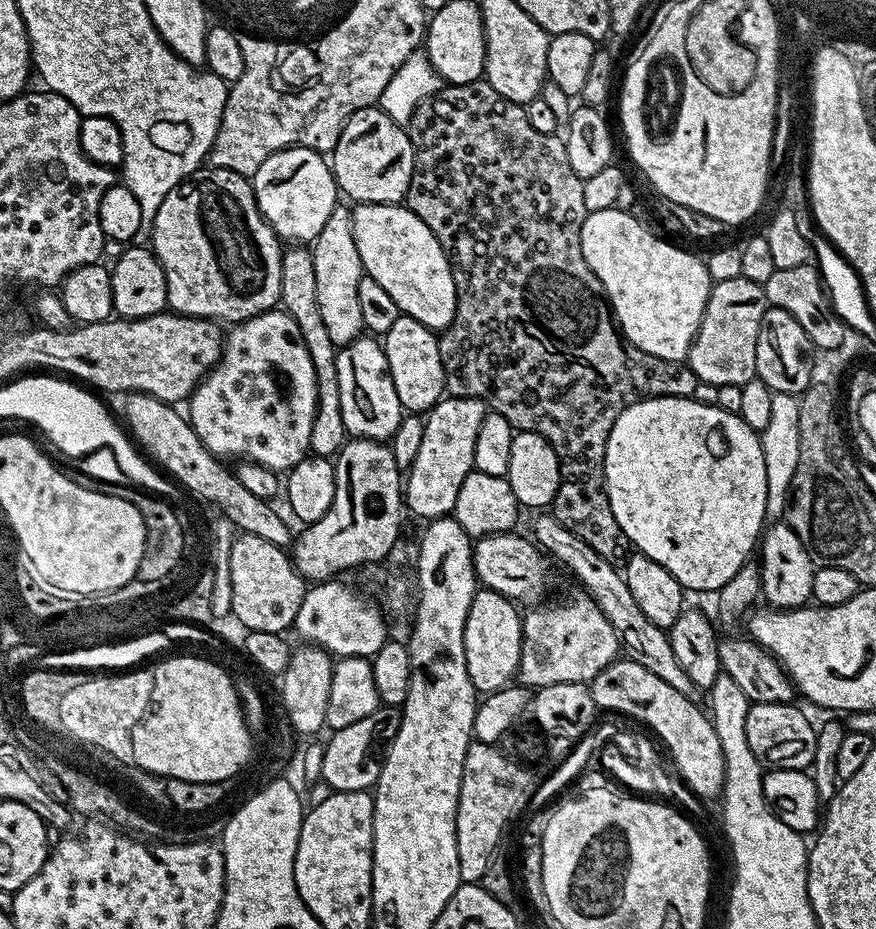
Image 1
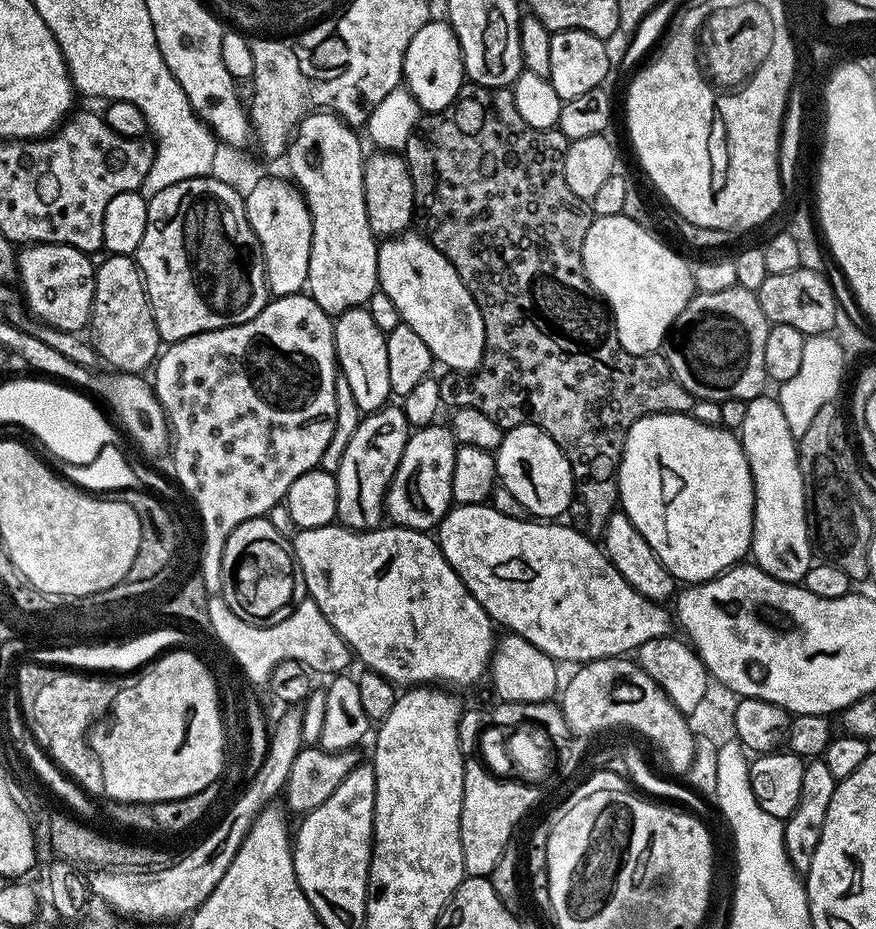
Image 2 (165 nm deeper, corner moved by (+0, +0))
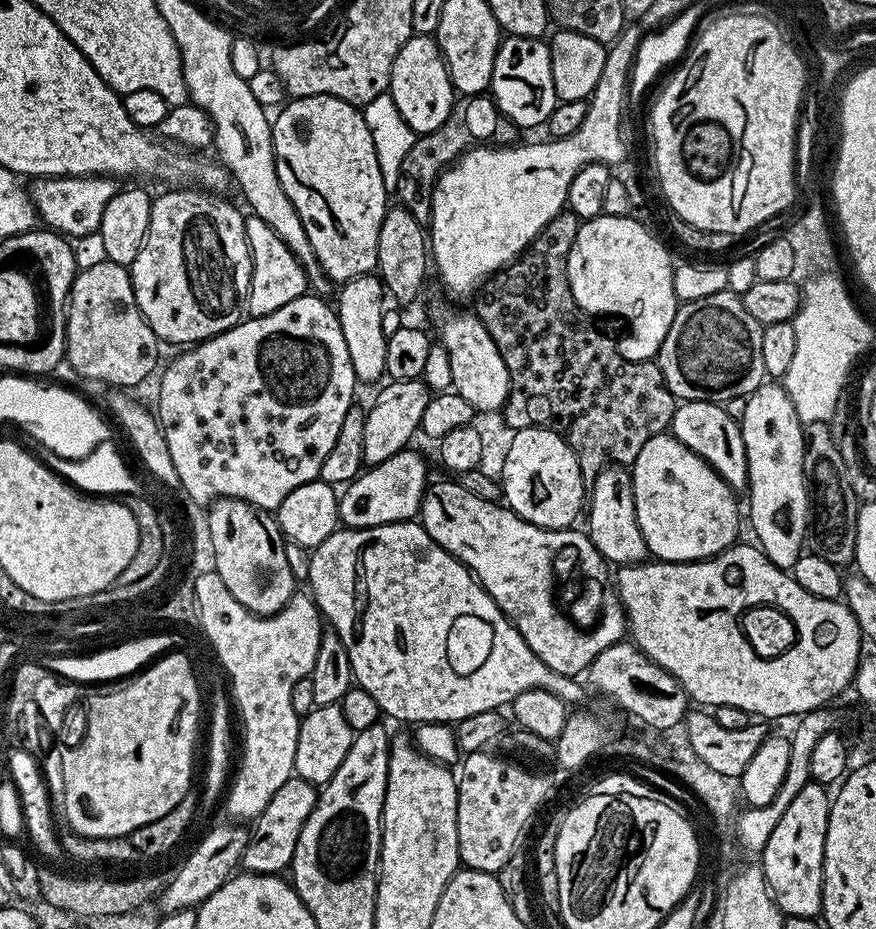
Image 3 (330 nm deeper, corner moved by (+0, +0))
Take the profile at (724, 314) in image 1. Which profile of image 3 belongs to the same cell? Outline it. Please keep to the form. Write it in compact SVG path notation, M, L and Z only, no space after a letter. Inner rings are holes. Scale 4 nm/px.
M727 290L718 294L710 294L710 298L698 298L681 303L674 314L674 322L670 322L670 330L666 330L666 338L662 342L658 353L658 363L662 374L666 378L666 386L672 391L677 401L685 400L705 400L711 404L724 404L730 398L736 398L738 395L751 396L755 388L759 388L765 383L764 367L762 366L762 325L751 314L746 311L743 299L737 293Z

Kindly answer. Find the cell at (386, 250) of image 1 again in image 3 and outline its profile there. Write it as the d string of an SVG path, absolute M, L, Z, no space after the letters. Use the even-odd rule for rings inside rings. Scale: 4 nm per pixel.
M440 308L436 312L436 328L440 331L438 342L450 358L454 391L466 398L477 413L499 413L508 400L508 371L506 362L502 362L502 354L498 354L498 346L494 346L494 338L490 338L479 316L472 310L459 312L456 308Z

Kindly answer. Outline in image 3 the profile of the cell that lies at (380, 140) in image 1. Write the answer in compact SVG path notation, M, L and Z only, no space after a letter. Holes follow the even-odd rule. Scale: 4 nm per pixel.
M392 206L382 222L382 230L378 230L378 250L376 251L376 267L375 271L380 277L380 281L384 283L387 295L392 296L397 305L412 304L420 296L420 291L424 288L424 279L428 276L428 268L430 272L430 240L426 235L425 225L419 224L413 216L404 209L403 206Z

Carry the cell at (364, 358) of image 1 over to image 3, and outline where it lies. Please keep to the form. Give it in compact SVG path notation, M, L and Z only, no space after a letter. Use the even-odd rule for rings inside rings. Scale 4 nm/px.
M369 274L343 281L340 297L334 300L334 311L340 319L342 338L350 350L350 366L354 366L357 381L379 381L385 375L386 342L382 334L382 314L386 309L386 289L379 275Z

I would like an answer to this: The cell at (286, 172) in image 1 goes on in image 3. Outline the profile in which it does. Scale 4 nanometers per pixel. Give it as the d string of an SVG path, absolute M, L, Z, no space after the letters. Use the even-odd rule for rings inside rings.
M249 215L244 221L244 229L248 249L252 255L247 315L265 316L274 310L282 310L286 302L294 302L294 298L305 295L310 288L308 276L304 273L298 258L290 250L290 246L286 246L286 242L282 242L282 238L278 238L278 234L274 234L274 230L270 230L270 226L266 226L266 222L262 222L262 218L257 216Z

